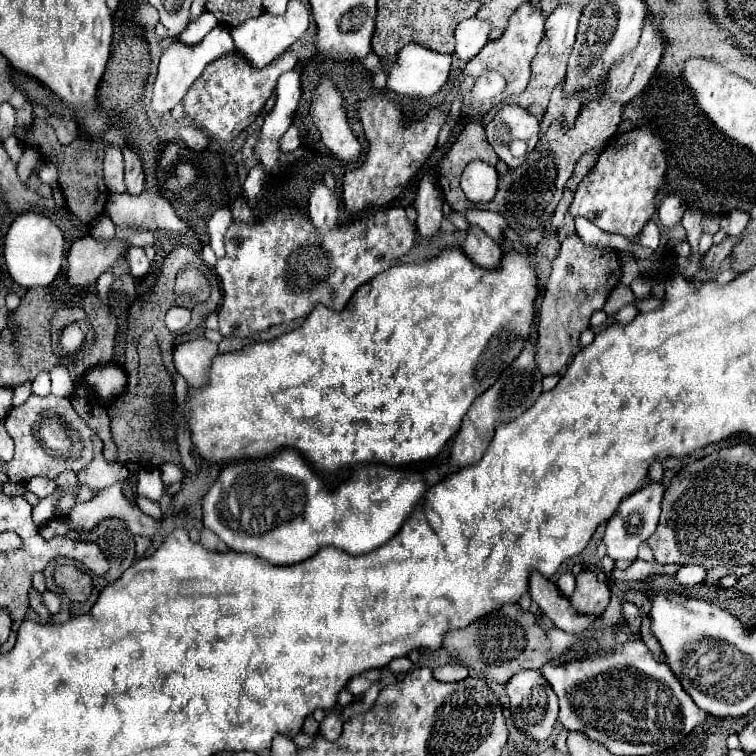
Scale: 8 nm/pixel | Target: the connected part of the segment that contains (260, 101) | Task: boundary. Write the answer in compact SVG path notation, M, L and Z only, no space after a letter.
M286 51L278 57L278 60L274 60L274 64L270 64L270 68L256 70L256 68L250 68L246 60L238 56L238 52L232 52L230 56L224 56L222 60L216 60L214 64L210 64L204 76L190 86L184 100L186 112L190 118L202 124L214 138L230 142L256 120L256 116L264 108L264 102L274 92L278 76L294 69L297 62L292 52Z

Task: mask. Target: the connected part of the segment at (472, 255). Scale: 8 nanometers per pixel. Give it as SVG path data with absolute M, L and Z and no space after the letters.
M468 226L468 236L464 240L462 250L474 264L482 268L496 268L502 256L500 246L482 228L476 226Z

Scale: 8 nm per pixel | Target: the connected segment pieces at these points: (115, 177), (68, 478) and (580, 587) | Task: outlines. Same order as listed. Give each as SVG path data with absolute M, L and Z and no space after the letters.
M106 146L104 150L104 182L110 192L126 194L124 184L124 158L118 146Z
M66 470L66 472L62 472L54 482L56 482L56 486L58 486L58 488L68 490L68 488L74 488L74 486L78 484L78 478L76 478L76 472Z
M584 570L576 576L576 590L568 598L576 612L586 616L600 616L610 600L610 588L600 582L592 572Z

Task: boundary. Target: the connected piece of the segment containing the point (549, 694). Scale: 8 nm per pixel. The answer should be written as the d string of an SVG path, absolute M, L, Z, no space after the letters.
M524 670L512 676L506 684L506 698L514 726L520 732L528 734L534 742L542 744L552 734L554 724L558 720L558 698L554 696L554 690L544 680L544 676L538 670Z

